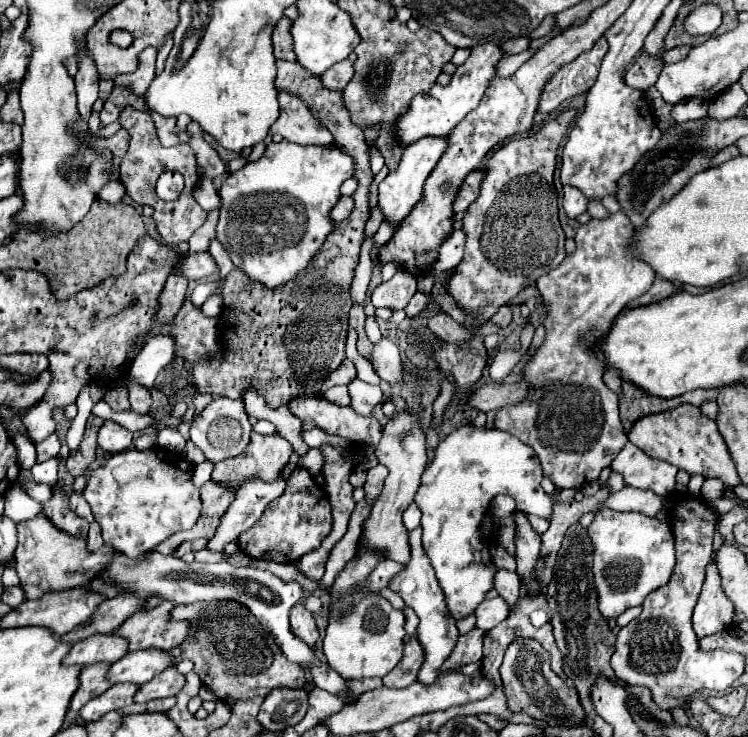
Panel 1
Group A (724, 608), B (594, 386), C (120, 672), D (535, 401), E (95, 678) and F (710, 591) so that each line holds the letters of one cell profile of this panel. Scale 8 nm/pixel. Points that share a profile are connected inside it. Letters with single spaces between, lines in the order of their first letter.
A F
B D
C
E

